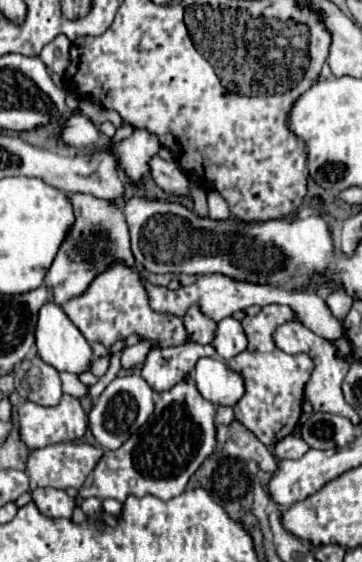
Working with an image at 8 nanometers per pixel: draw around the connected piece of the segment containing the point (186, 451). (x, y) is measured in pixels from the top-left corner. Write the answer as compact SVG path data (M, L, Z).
M182 381L170 391L162 393L156 401L156 409L146 425L128 439L120 449L106 451L98 465L94 467L94 481L90 489L80 489L82 497L98 499L116 499L120 503L126 497L144 497L154 495L158 499L172 499L184 491L188 479L202 465L202 461L216 447L216 427L214 427L214 405L206 401L200 391Z

